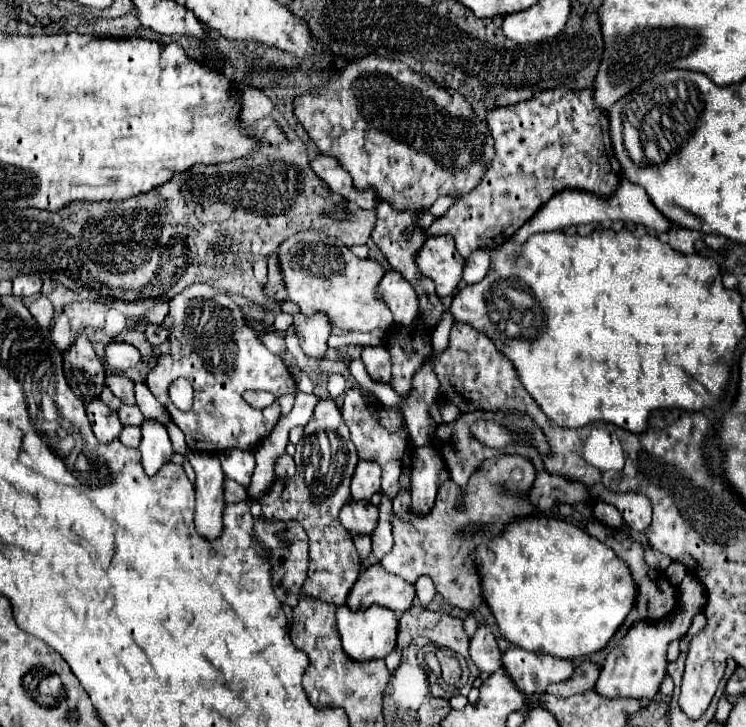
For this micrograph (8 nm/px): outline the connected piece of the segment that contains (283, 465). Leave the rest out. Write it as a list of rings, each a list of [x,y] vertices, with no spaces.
[[[283,454],[275,460],[275,476],[279,478],[289,478],[295,474],[295,462],[289,454]]]

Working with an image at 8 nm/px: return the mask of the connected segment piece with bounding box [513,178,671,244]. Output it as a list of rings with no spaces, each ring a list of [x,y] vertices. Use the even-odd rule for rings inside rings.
[[[623,178],[623,180],[619,180],[617,192],[613,192],[613,196],[593,196],[589,192],[577,192],[577,190],[557,192],[557,196],[553,196],[553,200],[545,202],[533,214],[529,224],[523,224],[517,230],[517,236],[513,236],[513,240],[523,244],[531,234],[537,234],[537,232],[565,230],[567,226],[577,226],[577,224],[607,224],[607,222],[643,224],[647,230],[655,230],[657,234],[667,232],[671,226],[671,222],[667,222],[667,218],[653,206],[653,202],[645,194],[645,190],[639,184],[633,184],[627,178]]]

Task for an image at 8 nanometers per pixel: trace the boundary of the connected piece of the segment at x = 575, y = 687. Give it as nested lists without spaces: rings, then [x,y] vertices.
[[[585,660],[581,664],[577,664],[573,676],[561,684],[551,684],[547,688],[549,694],[555,694],[557,698],[567,698],[567,696],[573,696],[573,694],[581,694],[581,692],[587,692],[595,686],[599,678],[599,668],[597,664]]]

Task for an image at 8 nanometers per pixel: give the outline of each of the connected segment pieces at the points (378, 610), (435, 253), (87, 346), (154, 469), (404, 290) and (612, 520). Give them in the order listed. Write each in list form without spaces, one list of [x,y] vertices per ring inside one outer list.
[[[339,606],[335,610],[337,616],[337,628],[341,634],[341,642],[345,652],[353,658],[353,660],[373,660],[373,658],[385,658],[397,642],[397,616],[393,610],[389,608],[381,608],[381,606],[373,606],[373,608],[365,608],[361,612],[353,612],[347,606]]]
[[[429,236],[423,248],[415,256],[419,272],[435,282],[439,298],[451,296],[451,292],[461,282],[461,272],[465,260],[455,250],[453,236]]]
[[[79,336],[63,354],[63,366],[71,390],[85,404],[99,398],[105,384],[105,368],[87,336]]]
[[[145,420],[143,426],[143,440],[141,440],[141,456],[143,468],[147,476],[155,476],[165,464],[173,458],[173,446],[167,434],[167,428],[155,420]]]
[[[387,272],[377,286],[379,298],[389,306],[395,324],[409,326],[419,314],[419,302],[413,286],[401,276],[401,272]]]
[[[597,502],[593,506],[593,514],[597,520],[601,520],[603,524],[611,526],[611,528],[619,528],[623,524],[623,518],[621,514],[617,512],[617,508],[613,504],[607,504],[607,502]]]

